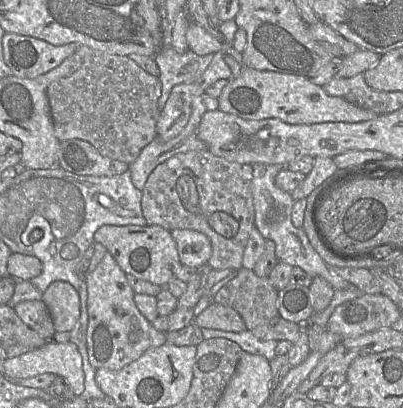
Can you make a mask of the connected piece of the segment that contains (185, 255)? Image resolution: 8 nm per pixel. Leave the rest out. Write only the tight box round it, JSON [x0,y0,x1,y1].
[170,229,211,268]

